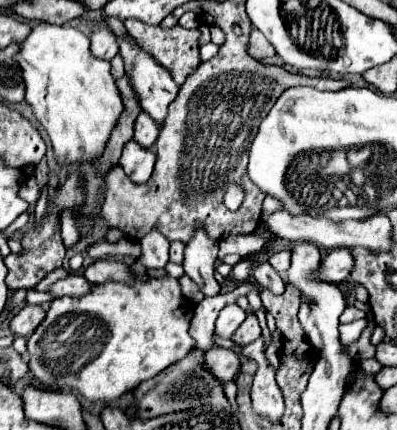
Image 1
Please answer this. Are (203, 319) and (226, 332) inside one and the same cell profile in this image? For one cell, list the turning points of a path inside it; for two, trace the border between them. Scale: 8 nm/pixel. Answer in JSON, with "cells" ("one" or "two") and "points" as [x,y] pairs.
{"cells":"two","points":[[216,332],[216,323],[220,310],[222,310],[222,308],[224,308],[224,306],[227,306],[228,304],[236,303]]}

